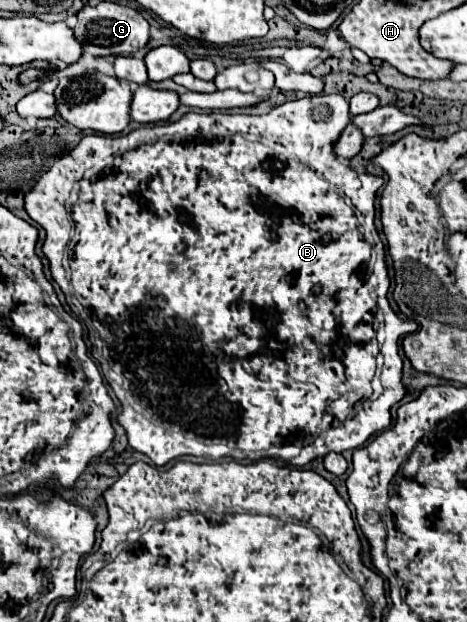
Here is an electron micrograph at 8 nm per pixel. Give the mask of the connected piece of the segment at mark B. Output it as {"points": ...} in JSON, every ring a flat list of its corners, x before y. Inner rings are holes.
{"points":[[322,94,322,96,310,96,310,98,286,102,282,106,276,106,272,112,260,116,224,114,217,111,210,114,188,112,178,122,143,126,138,130,128,132,126,136,102,136,102,134,84,136,76,144,76,148,72,148,62,158,58,158,58,162,54,162,50,166,50,170,38,178,38,182,32,186,32,190,26,192,24,210,28,212,28,216,32,220,36,220,46,230,46,240,42,244,42,252,50,262,52,280,62,288,66,298,70,298,70,292,74,288,74,296,68,300,74,316,88,326,94,324,94,330,100,332,100,338,104,342,102,356,112,364,112,370,114,372,120,370,120,374,128,382,128,388,130,388,128,398,132,400,130,402,132,408,128,404,124,404,122,412,118,414,116,420,126,430,128,444,136,452,146,454,156,466,164,466,170,460,180,458,180,456,202,456,202,458,212,458,212,460,220,460,226,456,232,456,234,460,274,458,274,460,282,460,286,464,292,464,292,466,304,466,318,456,326,456,330,450,342,452,348,448,358,448,370,436,374,436,390,426,390,406,400,402,406,394,406,388,402,384,402,356,398,352,398,340,400,340,400,336,416,331,418,324,414,320,398,318,387,298,390,278,386,260,384,260,384,246,382,246,382,240,374,226,374,200,376,200,376,192,384,184,384,180,380,176,372,176,372,174,362,173,360,176,354,168,350,168,348,164,342,164,334,154,334,144,338,142,338,138,340,138,342,130,348,126,348,122,350,122,348,100,344,100,340,94,332,94,332,96],[124,338,134,340,134,352,130,352,130,356,134,356,138,360,134,360,126,354,126,344,122,344],[378,354,384,354,384,368,382,368,382,376,380,376,384,391,378,400,362,404,364,400,368,400,372,396,370,382,376,372,376,356],[168,376,174,376,174,384,168,384],[194,396,200,396,202,400,194,402],[182,412,186,412,186,416,188,416,186,418,188,432,182,428,184,426],[186,434,190,436,188,438,190,442,192,442,192,434,196,434,196,438,198,438,196,448,186,446,182,440,178,440,178,438,184,438],[312,440,316,442,316,446,320,446,320,450,300,450,298,448,298,444,302,444,302,448,304,448]]}

